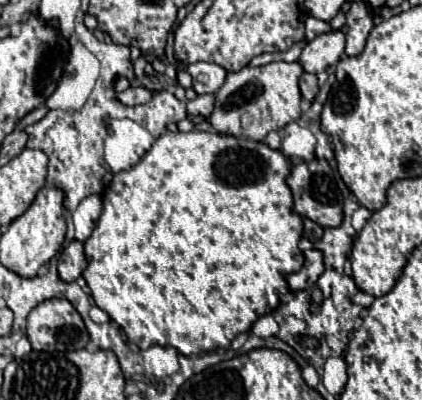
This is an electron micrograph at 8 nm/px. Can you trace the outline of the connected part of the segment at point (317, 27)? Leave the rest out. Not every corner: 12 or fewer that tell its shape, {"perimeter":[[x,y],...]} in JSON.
{"perimeter":[[315,17],[305,21],[307,41],[329,33],[331,25]]}

